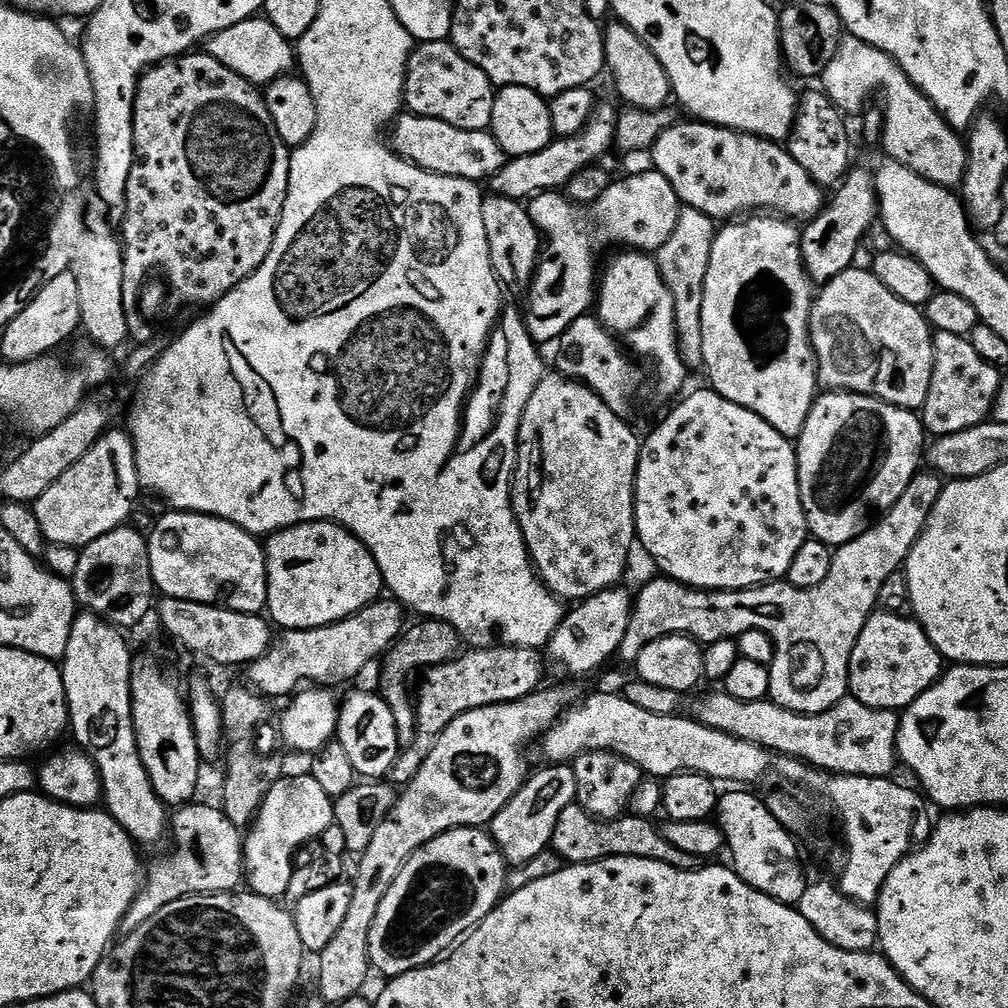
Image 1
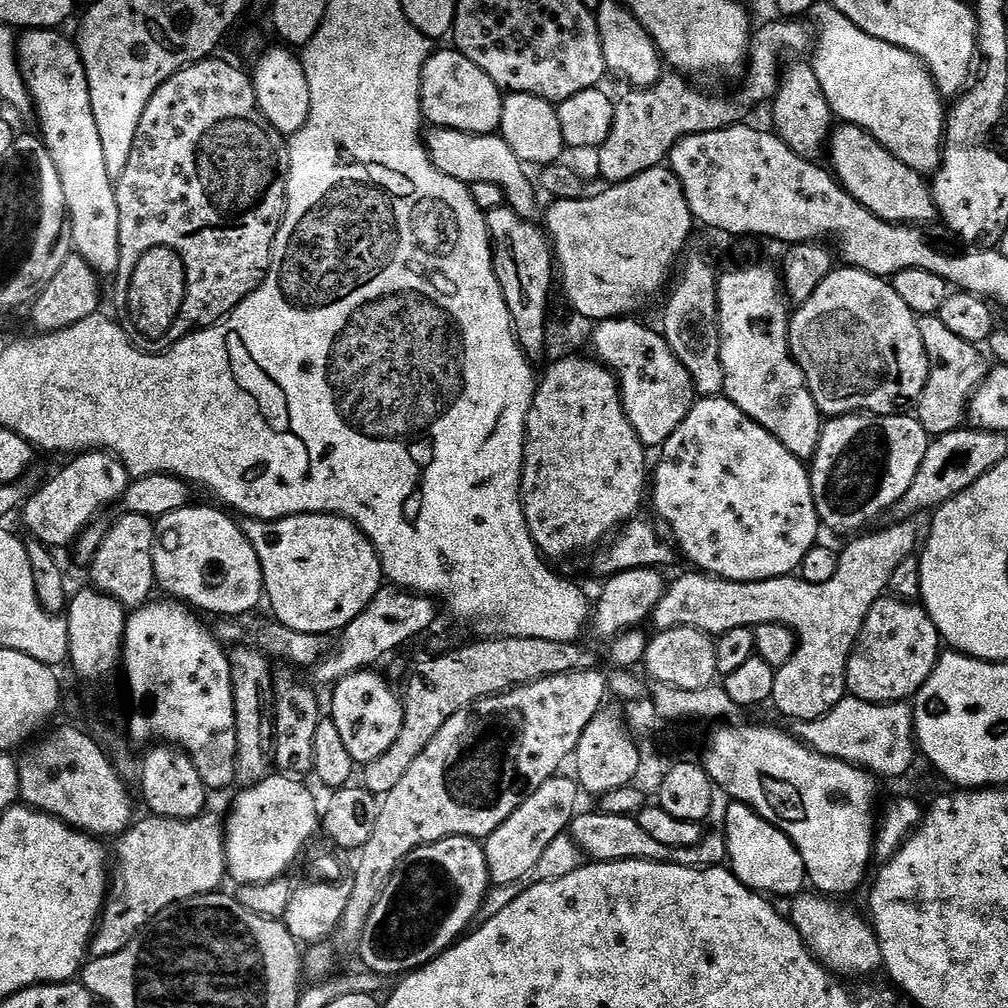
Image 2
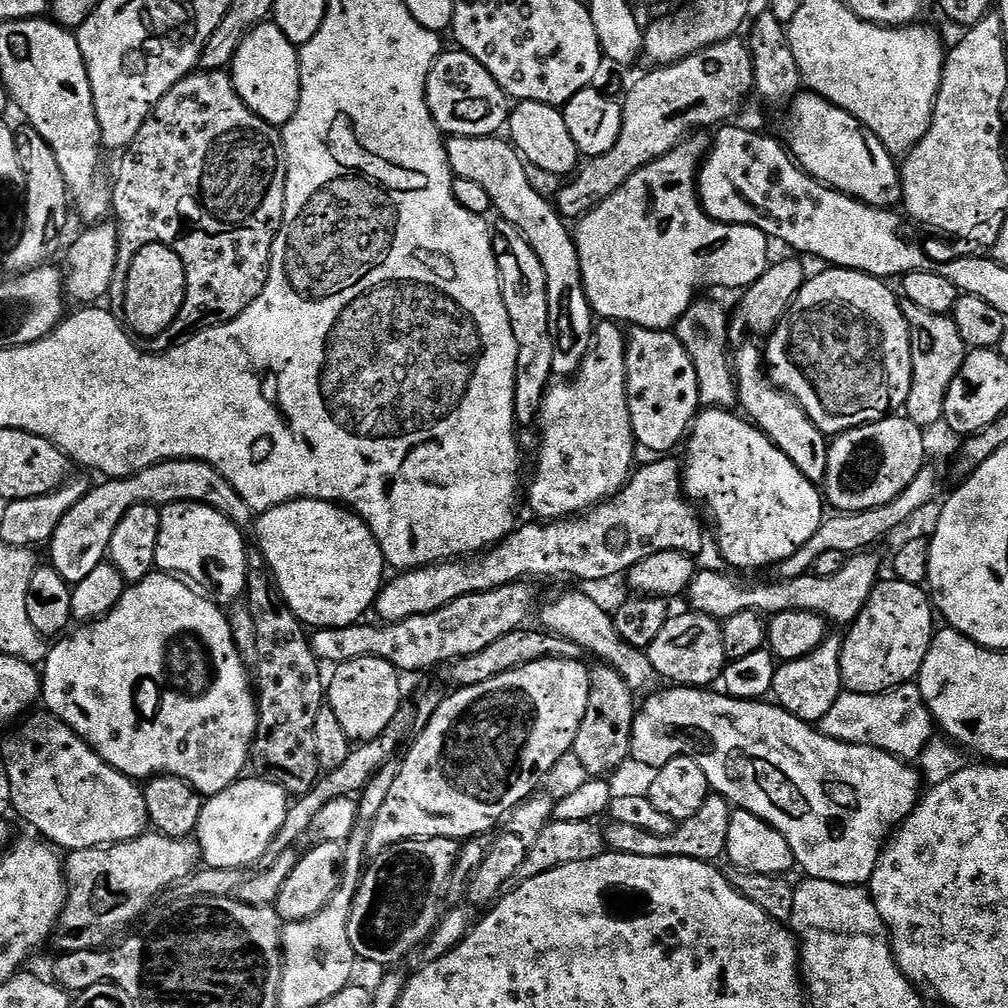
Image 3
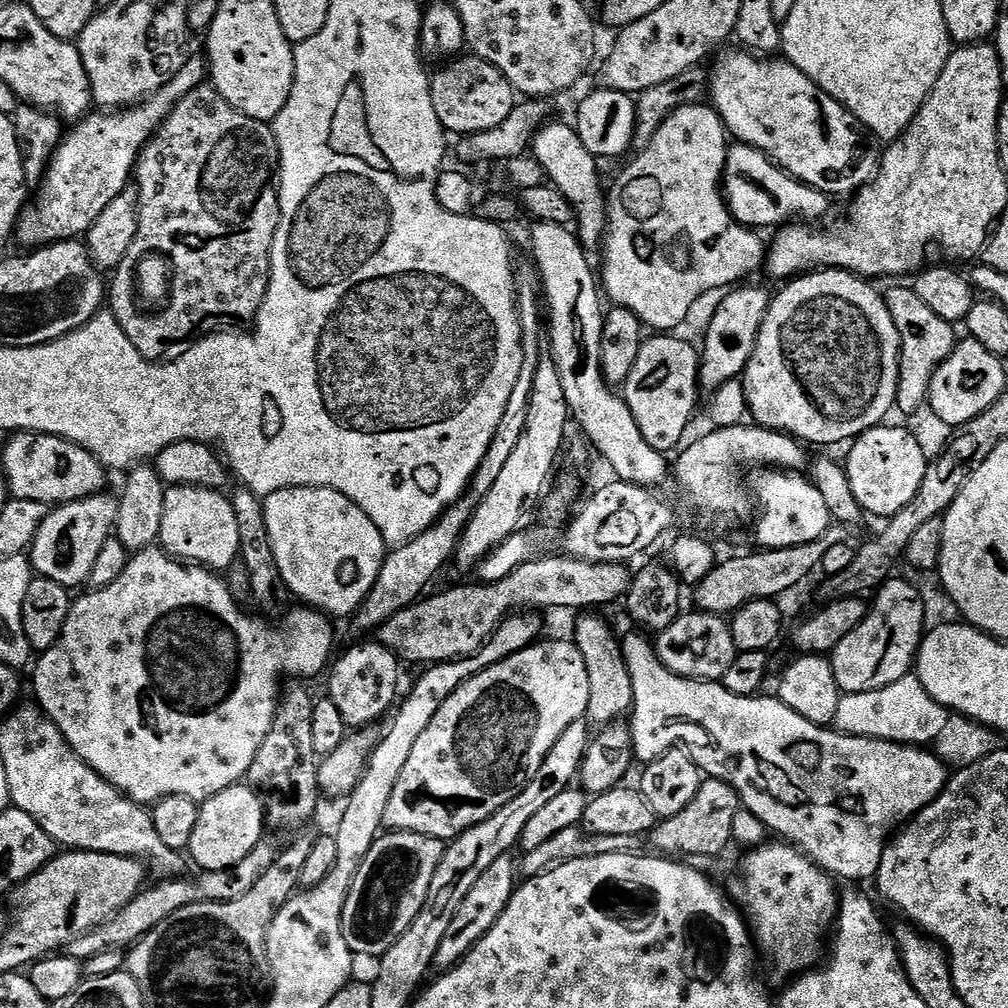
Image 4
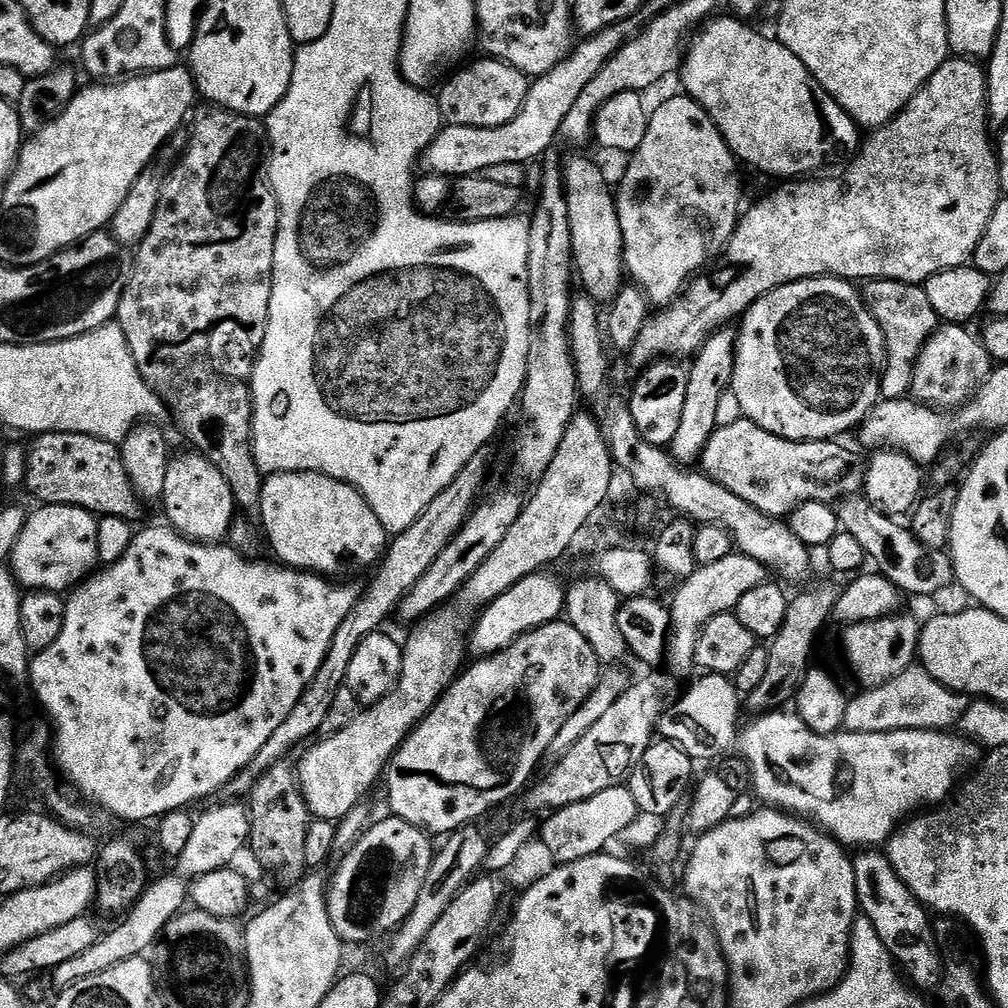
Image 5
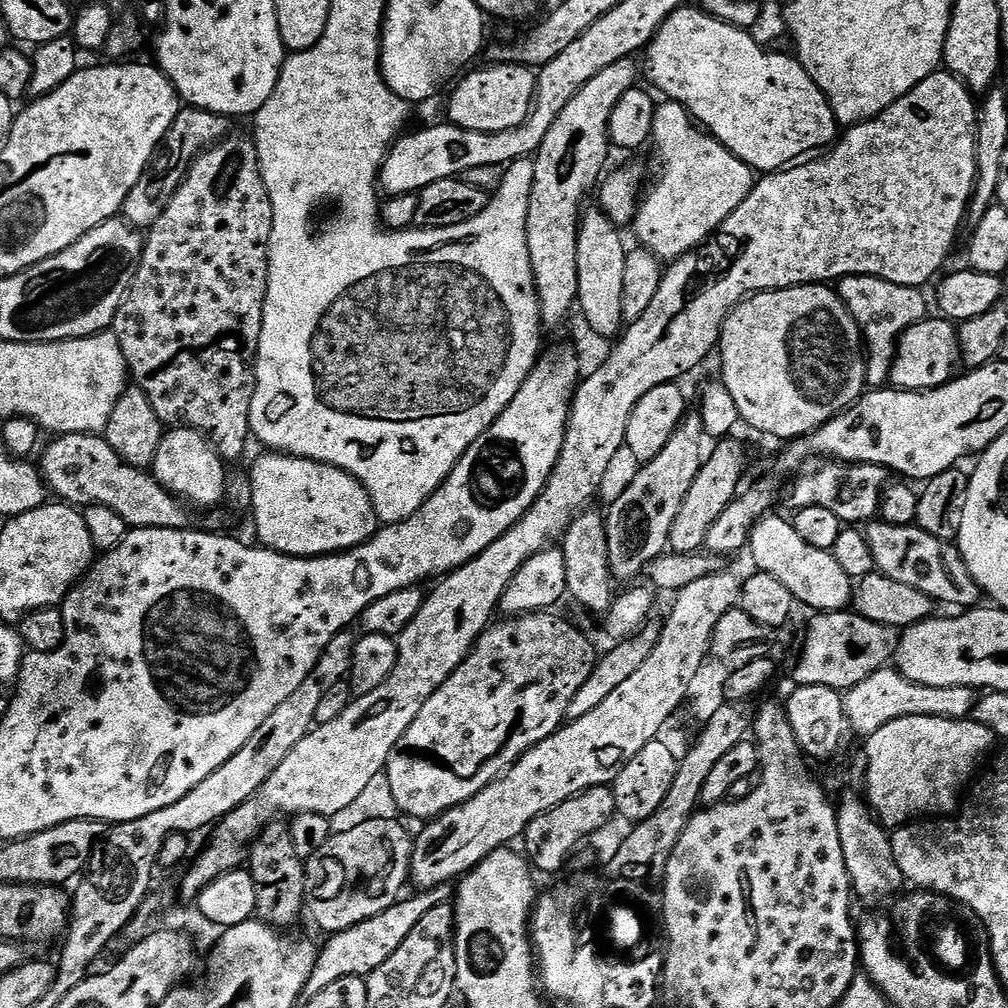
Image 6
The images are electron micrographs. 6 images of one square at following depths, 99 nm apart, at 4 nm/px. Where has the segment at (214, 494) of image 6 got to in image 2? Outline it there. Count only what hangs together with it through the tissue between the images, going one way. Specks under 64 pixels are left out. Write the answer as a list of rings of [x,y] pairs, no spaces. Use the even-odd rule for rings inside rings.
[[[189,506],[182,510],[174,510],[155,521],[156,541],[152,553],[157,585],[161,589],[164,587],[169,597],[201,613],[213,612],[216,618],[244,618],[255,613],[252,611],[259,606],[260,600],[262,604],[266,593],[262,566],[258,562],[258,554],[254,554],[254,546],[244,535],[243,527],[239,523],[236,525],[227,511],[219,507],[216,507],[217,509],[196,507]]]

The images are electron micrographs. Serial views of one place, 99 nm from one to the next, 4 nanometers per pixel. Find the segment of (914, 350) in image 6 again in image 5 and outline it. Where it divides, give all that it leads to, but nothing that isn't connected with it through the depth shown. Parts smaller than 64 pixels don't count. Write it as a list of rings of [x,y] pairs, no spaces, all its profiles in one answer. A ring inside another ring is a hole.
[[[945,323],[920,351],[912,375],[911,395],[937,410],[955,410],[982,387],[994,367],[979,339],[962,324]]]

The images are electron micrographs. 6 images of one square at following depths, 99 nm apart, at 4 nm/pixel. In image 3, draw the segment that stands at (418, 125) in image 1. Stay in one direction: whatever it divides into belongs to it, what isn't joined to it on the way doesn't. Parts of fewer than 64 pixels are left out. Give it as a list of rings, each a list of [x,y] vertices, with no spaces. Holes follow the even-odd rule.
[[[496,136],[451,137],[445,143],[448,164],[455,177],[467,178],[490,194],[495,215],[514,225],[524,235],[526,242],[530,242],[534,254],[538,254],[546,270],[550,330],[556,337],[552,371],[557,377],[571,378],[579,373],[580,365],[584,363],[594,331],[594,313],[586,298],[576,242],[564,217],[556,211],[555,203],[532,190],[524,158],[509,141],[500,139]]]

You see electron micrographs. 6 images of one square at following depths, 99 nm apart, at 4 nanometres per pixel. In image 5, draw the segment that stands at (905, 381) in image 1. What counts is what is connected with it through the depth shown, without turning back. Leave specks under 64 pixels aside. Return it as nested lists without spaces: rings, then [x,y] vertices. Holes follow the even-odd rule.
[[[816,276],[813,280],[799,280],[793,284],[784,284],[770,294],[758,298],[748,307],[738,324],[736,334],[736,357],[732,375],[731,392],[738,398],[738,406],[744,411],[743,419],[753,420],[762,430],[778,434],[778,438],[787,440],[836,440],[843,432],[859,429],[873,408],[881,403],[880,378],[884,375],[884,335],[878,322],[864,304],[861,289],[851,280],[842,280],[839,276]]]

